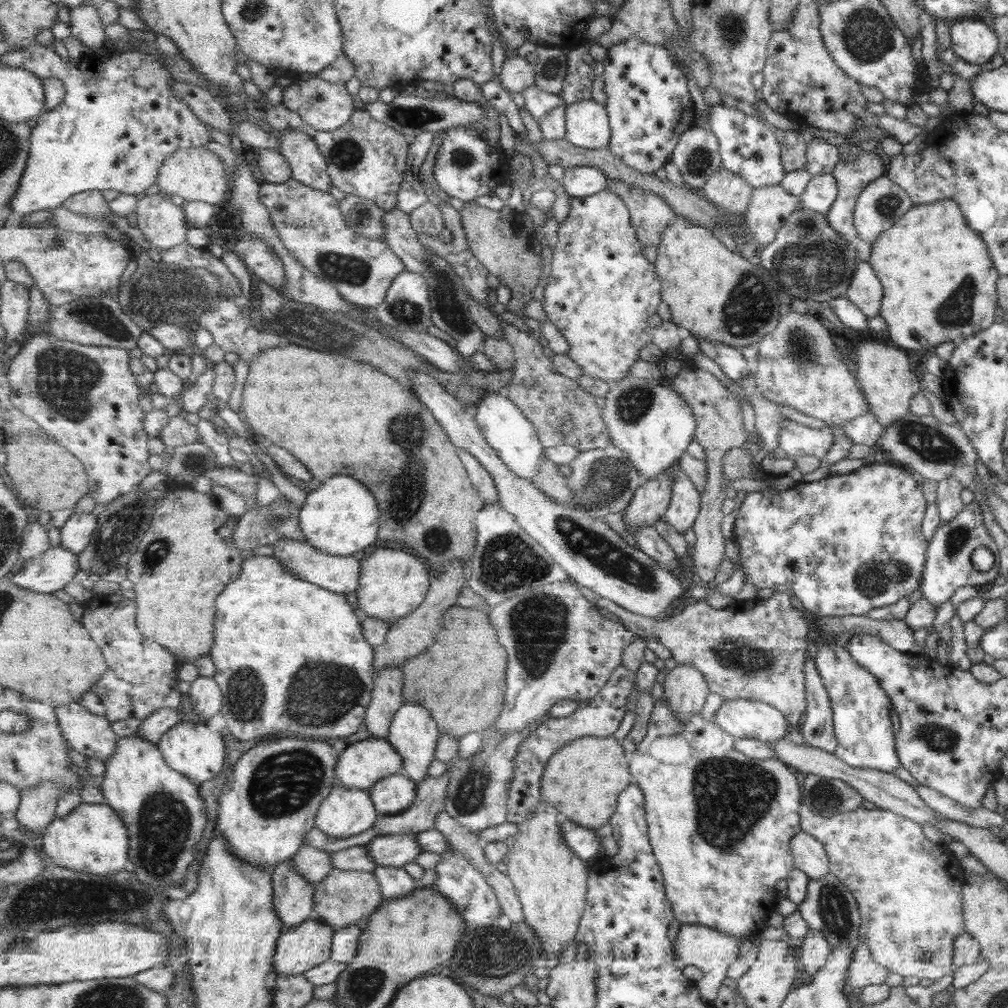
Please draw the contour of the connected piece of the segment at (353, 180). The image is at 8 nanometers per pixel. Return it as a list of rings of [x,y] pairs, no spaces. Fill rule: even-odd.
[[[358,109],[348,124],[335,131],[314,131],[315,141],[328,161],[332,185],[346,195],[365,197],[387,211],[397,209],[398,194],[405,182],[411,139]]]

